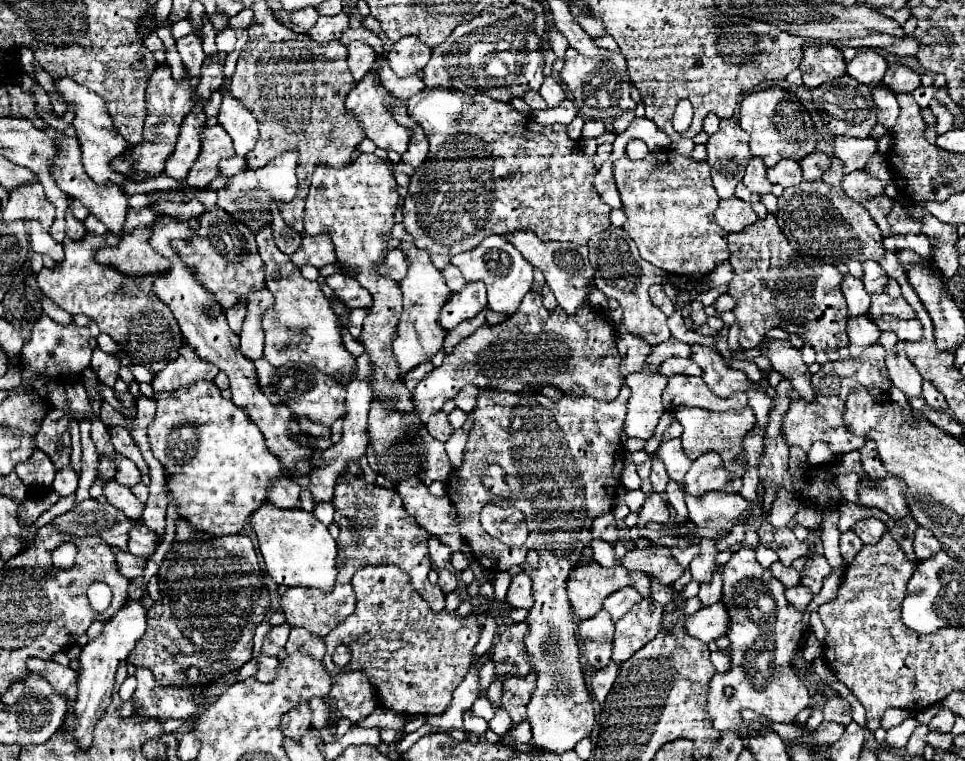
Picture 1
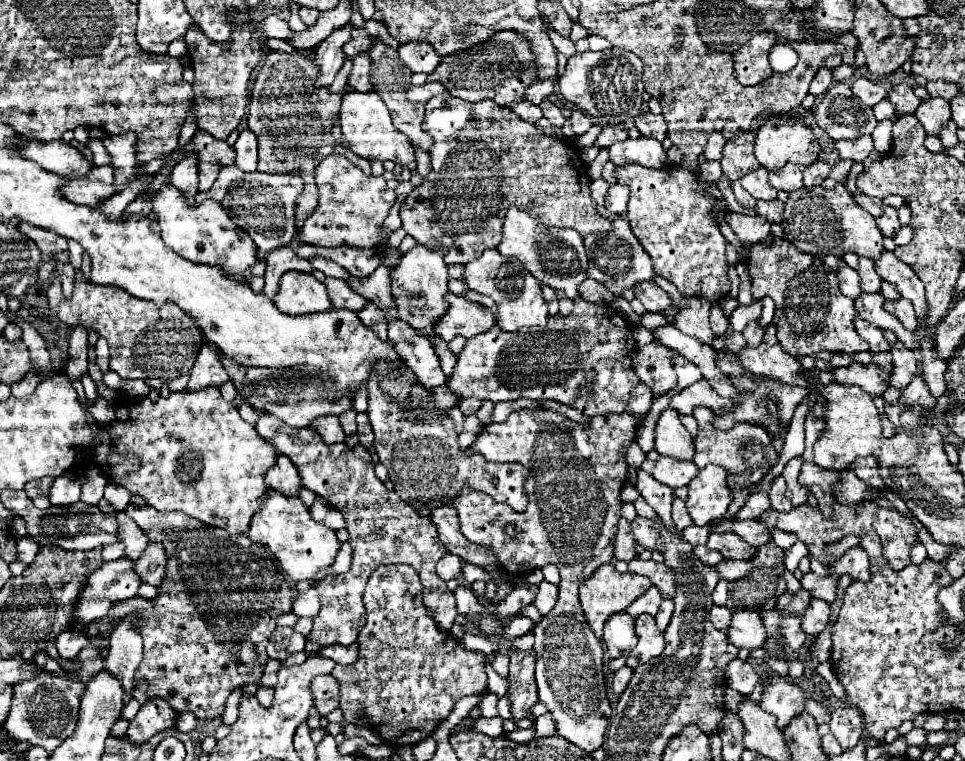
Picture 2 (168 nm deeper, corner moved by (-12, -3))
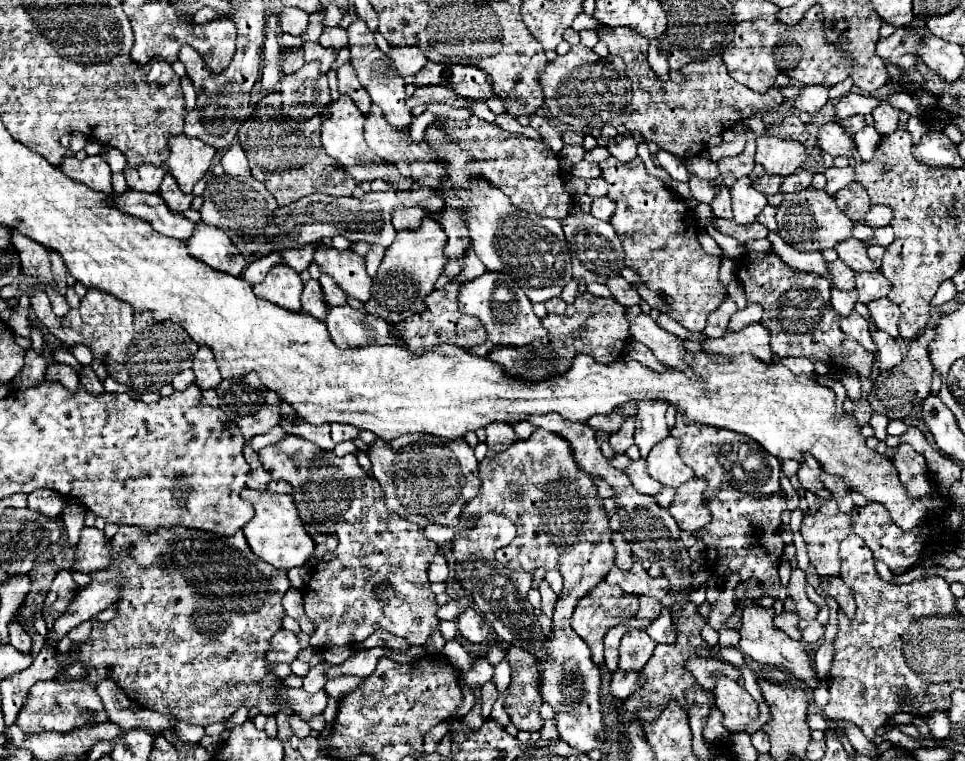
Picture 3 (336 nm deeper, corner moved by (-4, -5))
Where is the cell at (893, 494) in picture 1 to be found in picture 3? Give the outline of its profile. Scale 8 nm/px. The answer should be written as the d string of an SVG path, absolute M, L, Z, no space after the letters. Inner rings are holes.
M805 456L805 458L801 460L797 478L799 478L799 482L801 482L801 486L803 486L805 490L809 490L809 492L815 494L815 490L823 490L823 484L821 484L821 480L819 480L821 472L823 472L823 470L821 470L819 462L817 462L813 456Z

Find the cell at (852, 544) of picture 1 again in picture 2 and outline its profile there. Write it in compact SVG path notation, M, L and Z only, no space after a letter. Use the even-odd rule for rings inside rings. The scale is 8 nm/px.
M853 546L849 548L831 568L827 568L831 574L843 576L849 574L853 576L853 580L863 580L867 582L871 572L869 572L869 556L861 546Z

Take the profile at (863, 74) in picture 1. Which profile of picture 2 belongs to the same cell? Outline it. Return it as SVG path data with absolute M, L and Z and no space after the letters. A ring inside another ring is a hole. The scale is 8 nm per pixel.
M861 76L861 78L853 80L851 88L853 88L853 94L859 96L859 98L863 100L863 104L867 104L867 106L875 106L877 102L881 102L881 100L889 94L891 84L889 84L889 82L879 84L879 82L873 82L873 80Z

